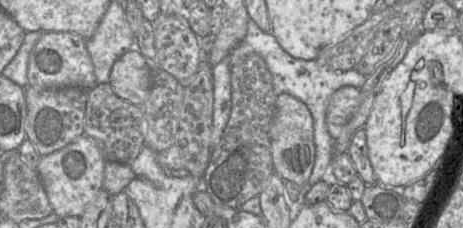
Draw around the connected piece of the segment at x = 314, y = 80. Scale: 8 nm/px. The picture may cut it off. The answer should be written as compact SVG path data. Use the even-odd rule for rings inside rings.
M251 18L244 43L251 46L266 62L272 75L273 90L278 96L288 93L305 103L311 112L314 127L315 161L308 185L313 186L325 175L328 165L334 157L334 139L330 136L326 125L326 112L331 95L341 87L353 86L360 89L368 76L356 69L347 71L328 70L321 67L316 60L297 59L289 55L278 43L271 32L262 31Z

